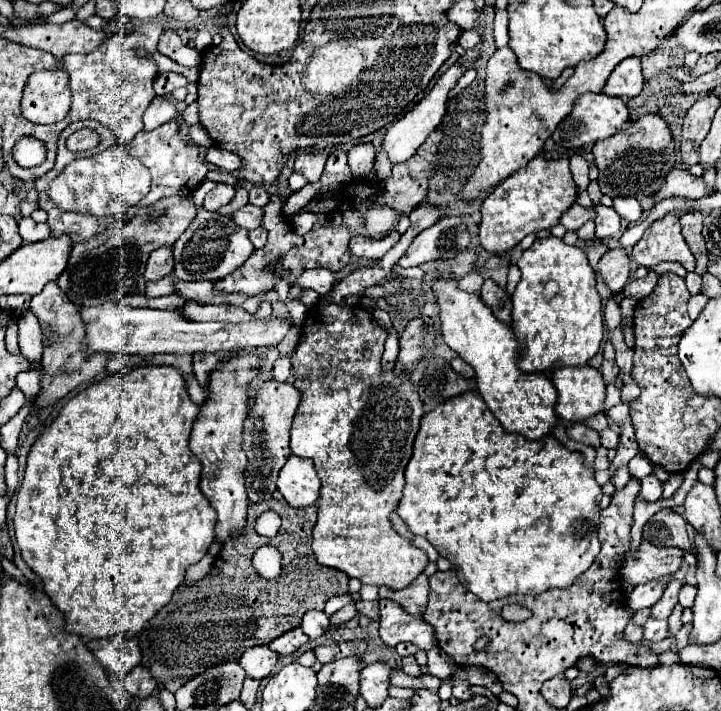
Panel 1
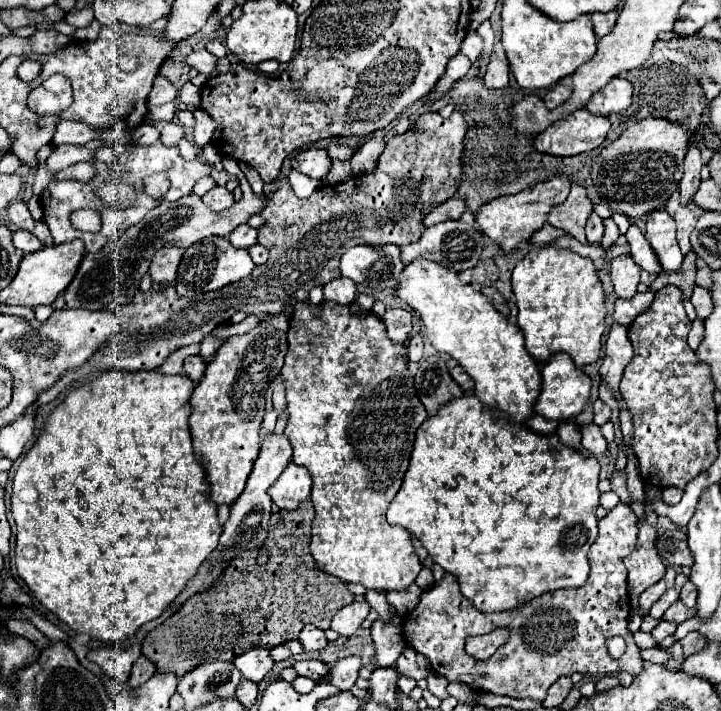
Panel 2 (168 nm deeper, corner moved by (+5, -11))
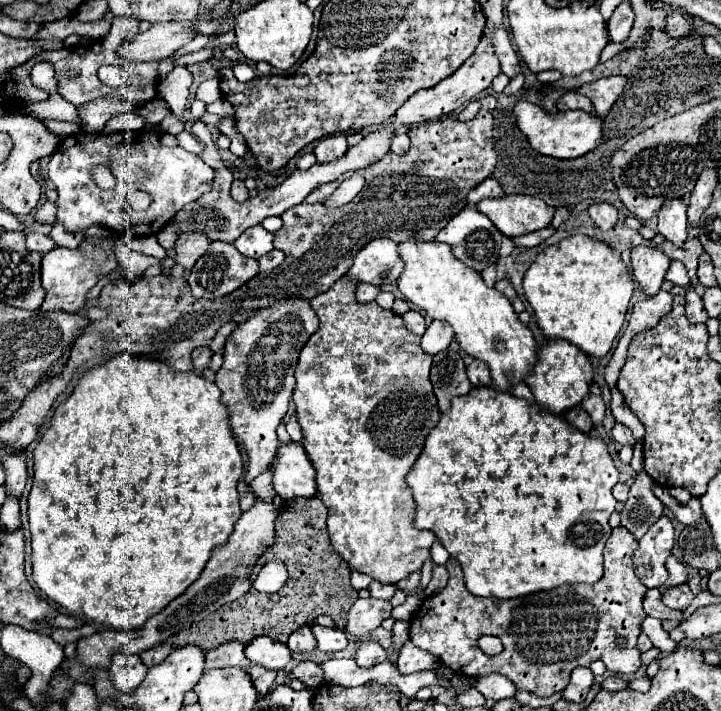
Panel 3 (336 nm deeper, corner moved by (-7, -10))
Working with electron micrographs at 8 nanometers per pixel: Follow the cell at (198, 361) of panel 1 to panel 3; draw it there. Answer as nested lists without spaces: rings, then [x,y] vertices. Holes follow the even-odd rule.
[[[198,346],[194,352],[192,352],[192,360],[194,360],[194,368],[198,370],[198,372],[202,372],[206,366],[208,366],[208,362],[210,362],[210,358],[212,358],[212,350],[208,348],[208,346]]]

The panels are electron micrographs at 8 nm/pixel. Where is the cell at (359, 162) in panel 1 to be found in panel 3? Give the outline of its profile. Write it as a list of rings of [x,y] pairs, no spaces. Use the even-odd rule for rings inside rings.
[[[396,134],[394,138],[392,138],[392,152],[394,154],[406,154],[408,152],[408,148],[410,148],[410,138],[406,136],[406,134]]]

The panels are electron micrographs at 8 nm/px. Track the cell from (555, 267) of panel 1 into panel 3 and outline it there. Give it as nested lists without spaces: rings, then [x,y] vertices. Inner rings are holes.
[[[584,234],[544,248],[524,274],[524,294],[546,338],[562,338],[582,352],[604,358],[622,330],[634,282],[622,256],[608,244]]]

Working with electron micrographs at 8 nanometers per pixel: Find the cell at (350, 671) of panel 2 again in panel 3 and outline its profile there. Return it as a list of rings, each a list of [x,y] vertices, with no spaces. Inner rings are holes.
[[[362,642],[356,650],[354,660],[360,668],[370,668],[370,666],[386,660],[386,650],[378,642]]]

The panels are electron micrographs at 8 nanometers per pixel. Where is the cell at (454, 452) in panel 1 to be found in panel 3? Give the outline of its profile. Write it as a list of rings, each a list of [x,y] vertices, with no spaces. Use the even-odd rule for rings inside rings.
[[[478,386],[478,388],[472,388],[470,394],[466,396],[452,398],[450,410],[440,416],[438,424],[428,434],[422,446],[422,452],[418,456],[418,462],[410,468],[406,482],[412,488],[412,494],[418,506],[414,526],[428,528],[438,536],[438,540],[450,552],[450,556],[454,556],[460,562],[466,588],[476,596],[492,596],[492,598],[508,600],[508,598],[518,598],[540,590],[550,590],[562,584],[580,584],[580,582],[594,584],[602,576],[602,550],[612,532],[612,528],[608,526],[608,516],[614,512],[614,506],[616,506],[612,488],[618,482],[618,470],[614,468],[612,456],[608,454],[606,442],[602,438],[582,434],[580,430],[576,430],[576,426],[566,422],[566,418],[556,416],[538,404],[530,404],[524,398],[516,398],[508,392],[498,392],[488,386]]]

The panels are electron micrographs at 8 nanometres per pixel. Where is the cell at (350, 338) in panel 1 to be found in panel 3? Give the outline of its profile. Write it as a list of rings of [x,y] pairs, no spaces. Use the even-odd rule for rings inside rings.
[[[340,278],[340,282],[336,282],[332,286],[332,290],[328,290],[328,294],[320,294],[320,298],[312,298],[310,304],[314,308],[314,312],[320,318],[320,328],[316,334],[310,336],[310,340],[306,342],[306,346],[302,348],[300,356],[298,356],[298,366],[294,370],[296,376],[296,388],[292,394],[292,400],[296,404],[296,418],[302,426],[302,434],[304,434],[304,448],[308,452],[308,458],[312,462],[312,466],[316,468],[316,486],[318,486],[318,494],[322,498],[322,502],[328,508],[328,532],[330,532],[330,540],[332,546],[342,554],[342,558],[348,562],[348,566],[352,570],[358,570],[362,574],[372,576],[374,580],[380,580],[384,584],[396,584],[402,578],[406,578],[408,574],[416,572],[422,568],[424,560],[430,556],[430,546],[436,540],[434,532],[428,530],[418,530],[414,528],[414,514],[416,514],[416,502],[412,498],[412,492],[406,484],[406,474],[412,468],[412,464],[416,462],[416,458],[422,452],[424,440],[428,436],[428,432],[438,424],[440,418],[440,410],[436,404],[436,396],[432,392],[432,384],[428,378],[430,372],[430,364],[432,364],[432,356],[428,356],[422,348],[420,348],[420,336],[412,334],[404,320],[394,314],[392,310],[384,310],[380,308],[376,302],[370,304],[360,304],[356,300],[356,286],[358,280],[354,278]]]

